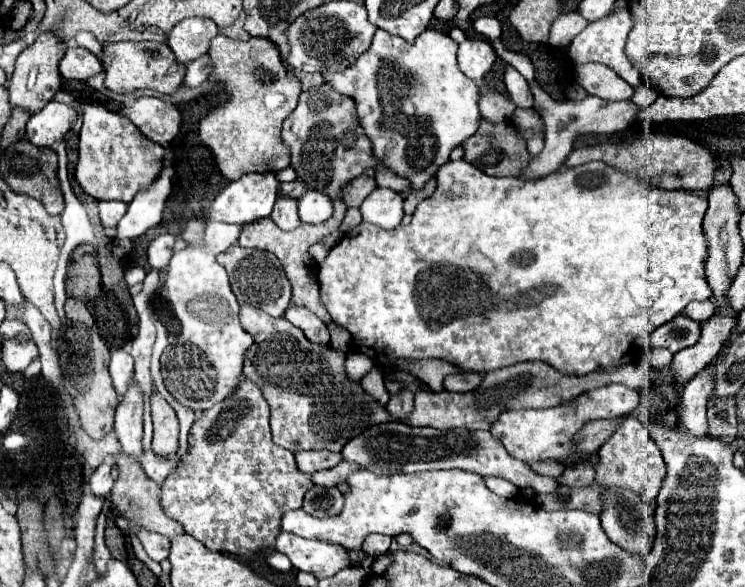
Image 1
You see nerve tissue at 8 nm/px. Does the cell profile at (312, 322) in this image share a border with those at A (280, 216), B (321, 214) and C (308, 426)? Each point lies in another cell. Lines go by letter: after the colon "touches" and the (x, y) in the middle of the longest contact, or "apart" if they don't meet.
A: apart
B: apart
C: touches (303, 332)

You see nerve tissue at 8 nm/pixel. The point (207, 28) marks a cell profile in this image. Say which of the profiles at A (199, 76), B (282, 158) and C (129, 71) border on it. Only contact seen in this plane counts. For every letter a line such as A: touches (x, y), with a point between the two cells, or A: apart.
A: touches (197, 58)
B: touches (210, 42)
C: touches (174, 55)

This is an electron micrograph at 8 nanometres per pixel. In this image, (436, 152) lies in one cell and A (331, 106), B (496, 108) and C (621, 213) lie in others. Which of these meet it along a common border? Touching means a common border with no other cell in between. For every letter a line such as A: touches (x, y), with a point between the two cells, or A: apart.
A: touches (367, 134)
B: touches (478, 99)
C: touches (440, 167)

